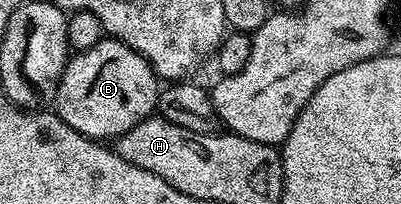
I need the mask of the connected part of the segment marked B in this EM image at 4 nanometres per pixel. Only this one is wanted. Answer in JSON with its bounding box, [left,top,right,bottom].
[54,36,161,140]

